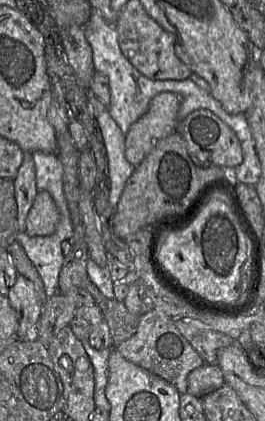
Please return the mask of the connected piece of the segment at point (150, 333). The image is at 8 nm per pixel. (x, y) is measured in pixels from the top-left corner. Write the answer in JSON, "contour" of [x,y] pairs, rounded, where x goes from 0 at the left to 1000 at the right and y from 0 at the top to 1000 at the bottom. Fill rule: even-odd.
{"contour":[[[577,729],[525,748],[509,793],[434,827],[475,855],[626,903],[679,936],[709,929],[709,891],[774,860],[657,770],[657,758]]]}

